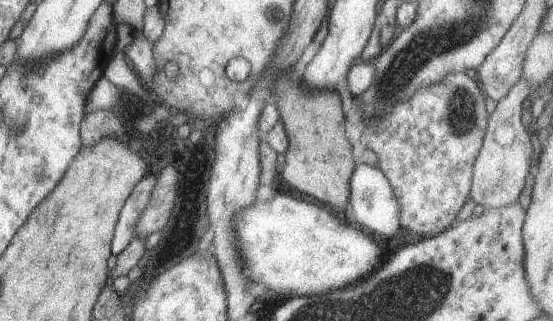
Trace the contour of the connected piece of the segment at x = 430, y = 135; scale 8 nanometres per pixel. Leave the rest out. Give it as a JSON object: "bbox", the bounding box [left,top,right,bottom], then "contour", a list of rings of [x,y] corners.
{"bbox":[360,72,488,238],"contour":[[[463,72],[447,73],[440,82],[420,85],[413,95],[404,102],[397,102],[382,115],[373,115],[366,120],[360,142],[375,153],[377,169],[389,180],[399,204],[399,223],[415,234],[425,238],[435,237],[451,227],[455,216],[470,198],[473,168],[480,154],[488,116],[485,96]]]}

